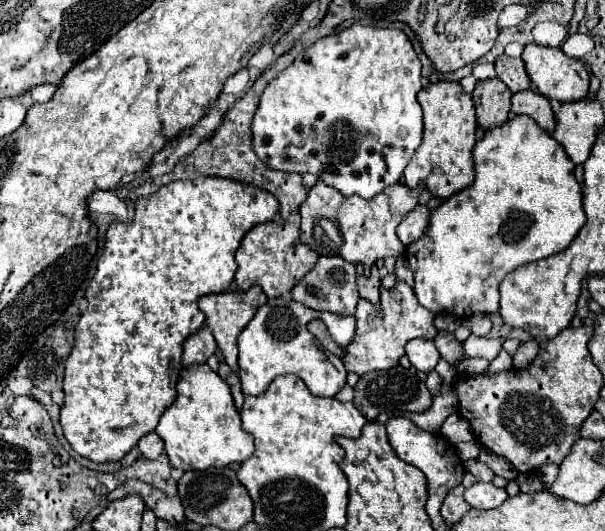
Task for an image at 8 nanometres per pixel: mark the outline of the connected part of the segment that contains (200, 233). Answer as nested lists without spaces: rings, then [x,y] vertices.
[[[197,177],[193,181],[173,181],[165,187],[161,187],[157,193],[151,197],[141,197],[135,203],[135,215],[131,223],[111,223],[105,235],[105,247],[103,253],[97,261],[97,271],[95,277],[91,279],[85,299],[87,299],[87,309],[81,313],[77,325],[75,325],[75,343],[73,349],[65,361],[65,379],[63,379],[63,391],[65,391],[65,401],[61,405],[61,417],[59,423],[63,427],[63,435],[69,441],[71,449],[77,451],[81,457],[93,461],[93,463],[109,463],[109,461],[121,461],[123,455],[127,455],[141,437],[147,433],[155,431],[163,411],[175,401],[175,385],[181,373],[181,355],[183,355],[183,341],[199,331],[205,323],[205,315],[197,307],[197,299],[209,293],[221,293],[227,291],[233,277],[235,277],[235,251],[243,239],[243,235],[257,223],[271,221],[277,215],[277,199],[259,187],[245,185],[233,179],[219,179],[219,177]]]

